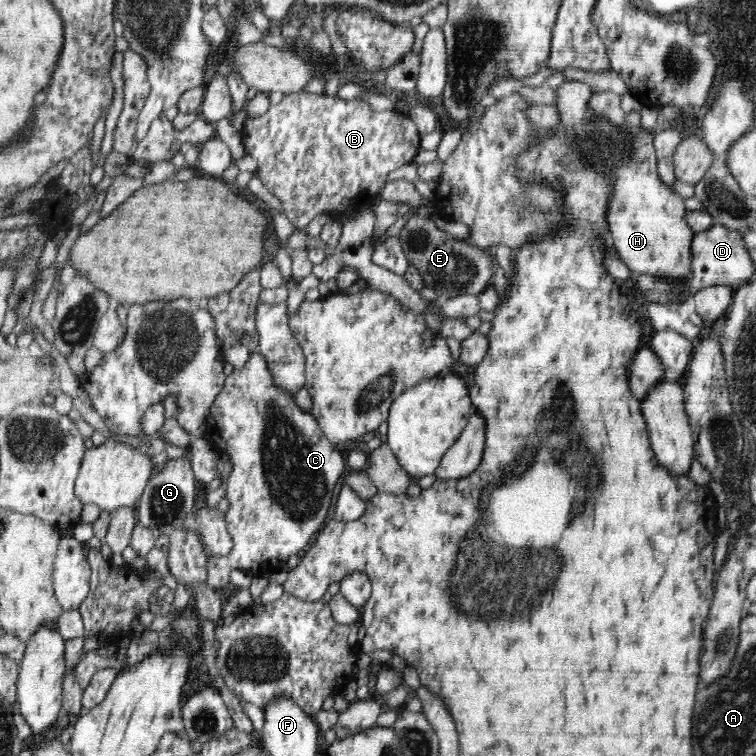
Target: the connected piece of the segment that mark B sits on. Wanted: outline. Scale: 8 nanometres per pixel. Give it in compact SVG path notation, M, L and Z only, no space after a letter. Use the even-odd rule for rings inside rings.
M325 93L286 96L279 104L271 106L266 114L248 117L240 133L246 154L256 158L256 176L280 199L284 213L296 232L304 232L305 226L318 214L366 210L384 188L386 176L415 160L421 149L418 127L407 114L395 110L376 112L363 100L342 100L337 95Z

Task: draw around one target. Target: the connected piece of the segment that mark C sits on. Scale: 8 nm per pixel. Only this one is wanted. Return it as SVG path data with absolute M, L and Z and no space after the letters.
M256 352L251 354L242 367L235 367L225 378L222 390L210 406L204 438L220 453L227 453L232 463L222 502L228 506L223 515L226 529L234 543L229 556L208 555L208 585L214 590L222 591L230 583L229 574L232 569L258 576L268 574L275 565L290 556L301 556L326 522L328 510L332 506L332 490L344 474L344 458L339 447L326 438L316 417L311 412L304 412L294 402L293 396L274 384L264 357Z

